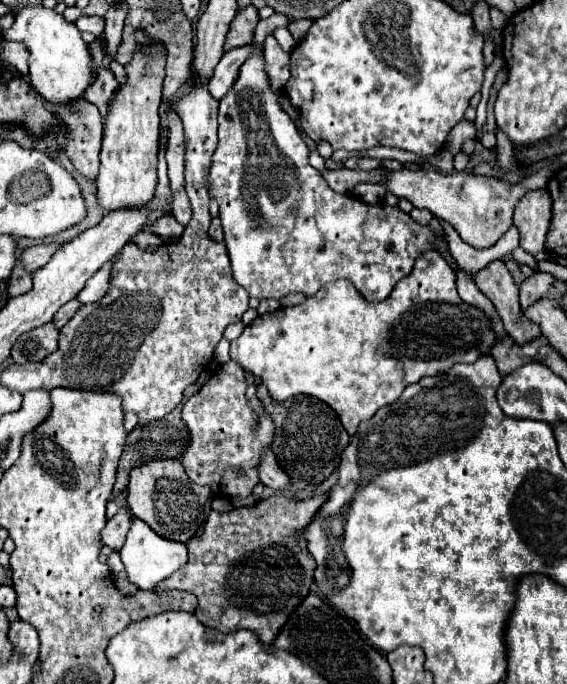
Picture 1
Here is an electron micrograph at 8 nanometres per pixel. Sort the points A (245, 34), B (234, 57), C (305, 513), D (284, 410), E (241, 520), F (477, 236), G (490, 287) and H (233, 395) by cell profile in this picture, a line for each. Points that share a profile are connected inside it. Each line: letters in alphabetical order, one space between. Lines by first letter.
A
B
C E
D
F
G
H

